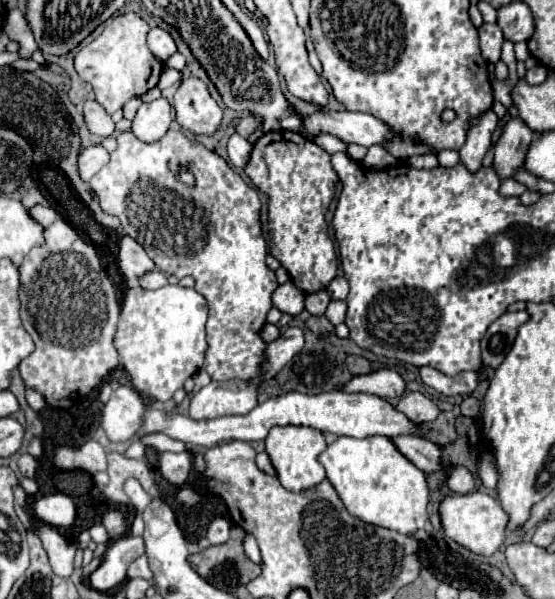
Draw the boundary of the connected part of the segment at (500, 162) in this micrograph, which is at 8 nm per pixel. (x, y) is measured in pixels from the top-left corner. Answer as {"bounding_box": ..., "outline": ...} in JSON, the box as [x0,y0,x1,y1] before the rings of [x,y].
{"bounding_box":[493,117,535,179],"outline":[[[511,117],[505,123],[503,133],[495,145],[493,159],[493,167],[501,179],[511,177],[513,171],[523,165],[523,149],[527,149],[533,135],[535,133],[519,117]]]}

